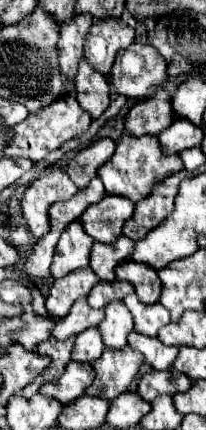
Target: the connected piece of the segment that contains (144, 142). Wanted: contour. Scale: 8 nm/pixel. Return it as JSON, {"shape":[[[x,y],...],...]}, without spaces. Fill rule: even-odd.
{"shape":[[[124,134],[118,144],[116,144],[116,152],[114,156],[98,170],[100,180],[104,182],[106,194],[118,194],[118,196],[126,196],[132,202],[142,200],[144,196],[148,196],[150,188],[154,182],[158,182],[160,178],[164,178],[166,174],[178,172],[182,170],[184,164],[180,160],[180,156],[166,156],[160,150],[158,138],[156,136],[140,136],[140,138],[130,138],[128,134]]]}

